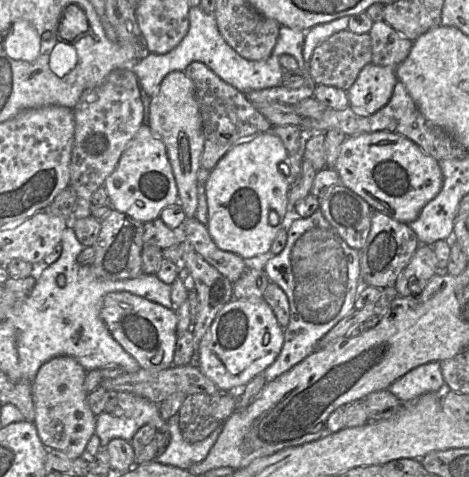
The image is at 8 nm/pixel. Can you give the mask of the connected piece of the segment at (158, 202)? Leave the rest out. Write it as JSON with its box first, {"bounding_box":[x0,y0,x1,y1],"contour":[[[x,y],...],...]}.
{"bounding_box":[103,124,179,223],"contour":[[[142,124],[136,135],[128,143],[115,170],[105,179],[103,186],[107,190],[109,204],[112,208],[142,223],[158,218],[164,208],[179,202],[178,188],[168,159],[166,146],[147,124]]]}

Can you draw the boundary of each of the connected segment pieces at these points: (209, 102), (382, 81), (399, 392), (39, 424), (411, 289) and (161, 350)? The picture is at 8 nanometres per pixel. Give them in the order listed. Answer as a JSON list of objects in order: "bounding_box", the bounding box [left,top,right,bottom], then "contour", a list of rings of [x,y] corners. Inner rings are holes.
[{"bounding_box":[184,62,272,171],"contour":[[[203,62],[190,63],[184,72],[195,85],[196,99],[201,113],[204,133],[204,147],[200,160],[202,168],[211,171],[241,138],[252,134],[271,132],[272,124],[247,99],[246,95],[222,80]]]},{"bounding_box":[347,63,397,115],"contour":[[[368,63],[347,90],[349,106],[361,115],[375,113],[389,102],[397,81],[396,70]]]},{"bounding_box":[387,362,445,403],"contour":[[[429,362],[407,372],[387,390],[402,403],[409,403],[429,392],[442,393],[445,388],[440,362]]]},{"bounding_box":[32,356,96,458],"contour":[[[56,356],[45,362],[32,382],[35,408],[34,424],[45,448],[57,449],[69,458],[83,455],[96,429],[96,416],[91,411],[84,387],[86,370],[71,356]]]},{"bounding_box":[395,244,438,296],"contour":[[[419,244],[412,259],[395,281],[398,296],[420,295],[436,273],[438,273],[437,258],[432,245]]]},{"bounding_box":[101,292,178,370],"contour":[[[110,292],[103,298],[101,318],[114,339],[141,368],[163,370],[173,366],[178,324],[173,309],[130,292]]]}]

